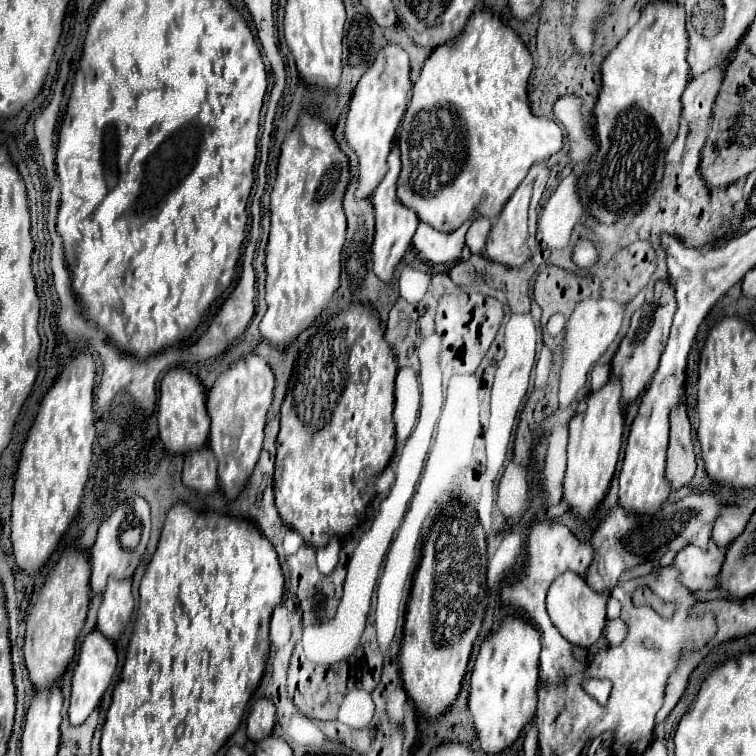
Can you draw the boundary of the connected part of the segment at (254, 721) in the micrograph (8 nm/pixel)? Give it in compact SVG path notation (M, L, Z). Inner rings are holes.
M257 699L247 717L247 735L253 741L269 737L275 725L275 705L269 699Z

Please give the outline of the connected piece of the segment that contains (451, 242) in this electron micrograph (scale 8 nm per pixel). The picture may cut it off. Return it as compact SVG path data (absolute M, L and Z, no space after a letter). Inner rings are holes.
M472 217L465 221L453 233L437 233L433 227L419 223L413 237L413 245L429 263L453 263L459 259L461 249L465 245L465 233L475 219L476 217ZM457 247L459 247L459 253L457 253Z

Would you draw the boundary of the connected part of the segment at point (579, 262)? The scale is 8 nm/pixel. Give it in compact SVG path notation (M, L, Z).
M587 239L577 241L577 245L573 247L573 263L577 269L589 269L597 263L597 259L599 259L599 255L591 241L587 241Z

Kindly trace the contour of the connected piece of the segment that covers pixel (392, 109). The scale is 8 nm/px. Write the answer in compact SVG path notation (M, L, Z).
M385 45L371 67L359 79L347 113L345 137L355 155L359 157L359 189L357 197L371 197L379 181L387 173L387 155L395 141L397 127L405 115L407 103L411 99L411 79L409 79L409 57L399 45Z

